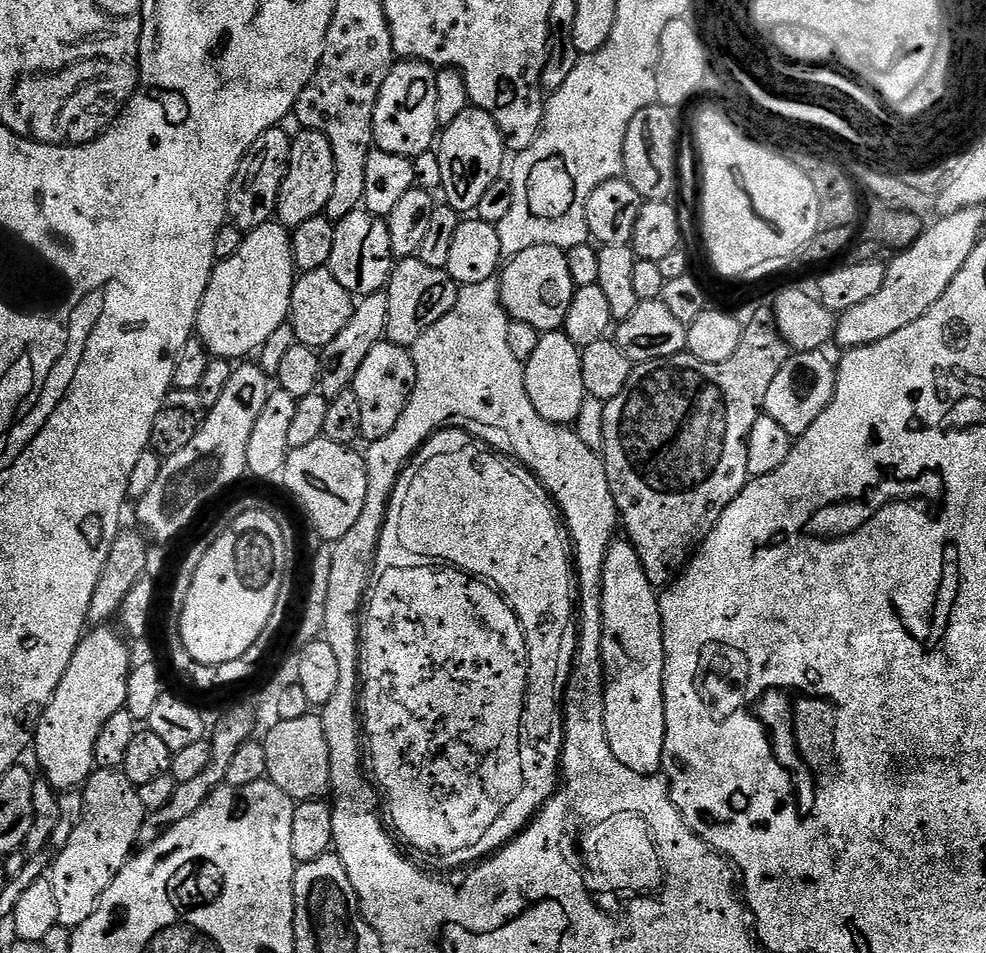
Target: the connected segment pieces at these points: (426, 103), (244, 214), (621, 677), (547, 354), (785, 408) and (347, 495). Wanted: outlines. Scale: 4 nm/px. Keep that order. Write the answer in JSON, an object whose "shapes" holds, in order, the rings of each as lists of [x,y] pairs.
{"shapes":[[[[405,60],[393,63],[390,74],[386,74],[386,82],[382,82],[382,90],[378,94],[378,102],[374,106],[372,119],[372,139],[375,147],[381,152],[398,154],[415,158],[423,152],[433,151],[438,140],[438,82],[437,69],[430,64],[423,64],[421,60]]],[[[277,126],[266,130],[266,134],[258,134],[254,146],[246,150],[228,191],[227,219],[241,232],[245,234],[252,232],[258,226],[269,223],[276,216],[278,194],[286,178],[291,149],[292,137],[286,135]]],[[[627,539],[612,541],[604,563],[604,584],[600,588],[602,610],[602,662],[604,663],[604,713],[606,738],[614,758],[630,766],[634,774],[655,776],[664,763],[664,631],[657,589],[652,587],[642,562]]],[[[563,330],[541,335],[538,350],[534,350],[532,357],[524,364],[524,381],[526,394],[530,394],[530,402],[534,402],[534,410],[538,410],[542,418],[555,424],[575,425],[575,420],[584,408],[584,400],[586,401],[580,354],[581,349],[570,342]]],[[[823,351],[789,355],[782,370],[774,374],[770,390],[766,390],[763,415],[774,418],[774,422],[778,422],[778,426],[782,426],[788,436],[799,438],[806,434],[806,430],[810,430],[810,426],[818,422],[818,414],[822,414],[834,398],[837,365],[833,361],[831,364],[824,355]]],[[[321,438],[310,442],[310,446],[293,448],[288,453],[282,481],[300,503],[301,510],[308,515],[313,530],[324,539],[321,541],[340,540],[342,534],[347,534],[354,522],[358,522],[362,506],[366,506],[368,475],[364,457],[356,450],[355,447]]]]}

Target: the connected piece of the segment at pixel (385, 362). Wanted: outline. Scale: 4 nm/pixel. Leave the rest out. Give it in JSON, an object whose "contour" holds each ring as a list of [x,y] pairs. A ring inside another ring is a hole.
{"contour":[[[381,342],[366,354],[362,366],[358,366],[358,374],[354,378],[351,389],[358,394],[358,403],[362,410],[361,437],[371,442],[378,438],[386,438],[390,430],[402,418],[402,410],[406,410],[406,402],[416,385],[416,367],[411,351],[403,344]]]}

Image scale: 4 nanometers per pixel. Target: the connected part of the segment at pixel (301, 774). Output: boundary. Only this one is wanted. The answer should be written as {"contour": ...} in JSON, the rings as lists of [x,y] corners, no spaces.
{"contour":[[[309,714],[302,718],[293,718],[291,722],[276,720],[269,730],[268,737],[262,740],[267,752],[267,779],[272,781],[278,790],[282,790],[297,802],[319,800],[329,791],[330,746],[326,742],[324,721],[319,715]]]}

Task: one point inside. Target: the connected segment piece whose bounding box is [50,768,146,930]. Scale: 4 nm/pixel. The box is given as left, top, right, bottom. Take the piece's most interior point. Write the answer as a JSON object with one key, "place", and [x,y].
{"place":[101,845]}

